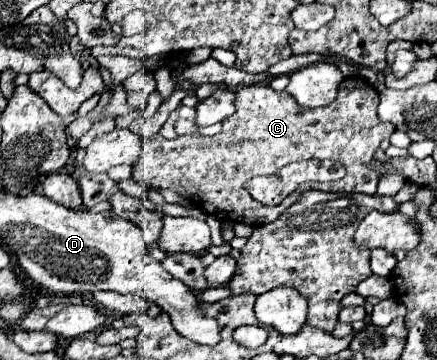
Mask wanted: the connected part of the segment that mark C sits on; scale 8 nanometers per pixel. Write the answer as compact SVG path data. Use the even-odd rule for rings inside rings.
M346 77L344 79L344 85L338 89L338 97L330 103L330 105L326 105L326 107L316 107L316 109L302 109L302 107L298 107L298 103L286 93L286 91L274 91L274 89L270 89L268 85L250 85L250 87L240 87L238 91L236 91L236 97L234 97L234 107L236 107L236 111L230 115L230 117L226 117L224 119L224 129L218 133L218 135L214 135L214 137L198 137L198 135L180 135L180 137L176 137L174 141L168 141L168 139L164 139L164 137L160 137L160 135L154 135L152 139L143 140L142 141L142 153L138 163L134 165L134 171L138 173L138 175L134 175L134 179L140 183L140 185L144 185L144 187L156 187L156 189L172 189L172 191L176 191L178 195L182 195L184 199L188 199L194 207L200 207L202 211L206 211L208 215L214 215L214 217L218 217L220 221L230 221L230 223L248 223L248 225L260 225L260 223L268 223L268 221L276 221L294 201L296 201L296 197L292 197L292 199L286 199L284 203L280 203L280 205L264 205L264 203L260 203L260 201L254 201L254 197L250 197L250 193L248 193L248 189L244 187L246 185L246 181L250 181L252 177L256 177L256 175L274 175L276 171L280 171L284 165L288 165L288 163L294 163L294 161L308 161L308 159L334 159L334 161L340 161L342 165L344 165L344 169L346 169L346 177L344 179L338 179L338 181L332 181L332 183L320 183L320 185L316 185L316 189L320 189L320 191L326 191L326 193L376 193L376 185L378 185L378 181L380 181L380 173L378 171L372 171L372 169L368 169L368 163L374 159L374 153L376 153L376 149L380 147L380 143L384 141L384 139L390 139L390 135L394 133L394 125L390 125L390 123L382 123L380 119L378 119L378 115L376 115L376 107L378 107L378 91L368 83L368 81L364 81L362 77Z

